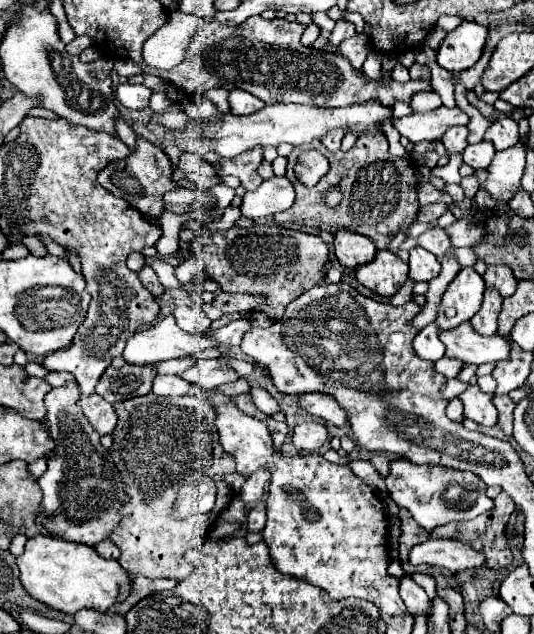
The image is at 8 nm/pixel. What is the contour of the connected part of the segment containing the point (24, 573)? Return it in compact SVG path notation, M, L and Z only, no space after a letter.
M36 535L28 539L26 551L16 557L16 565L20 569L20 583L30 597L68 615L74 615L86 607L104 613L112 605L124 601L132 587L130 575L120 567L118 561L100 557L88 545L62 541L50 535Z

